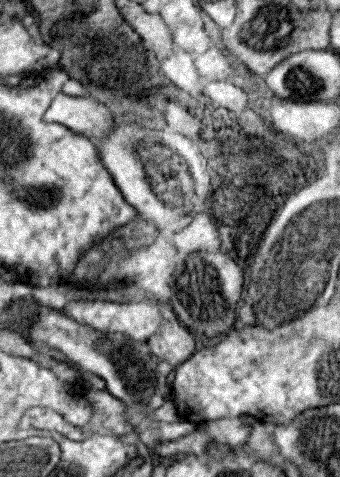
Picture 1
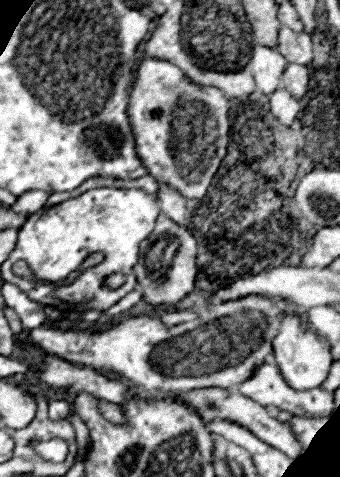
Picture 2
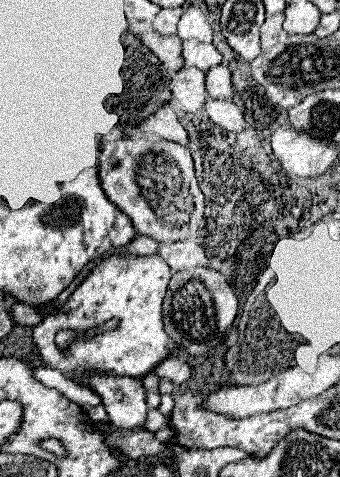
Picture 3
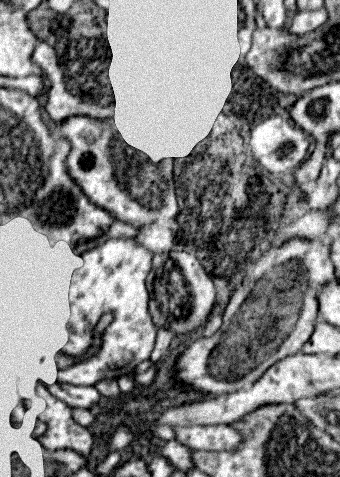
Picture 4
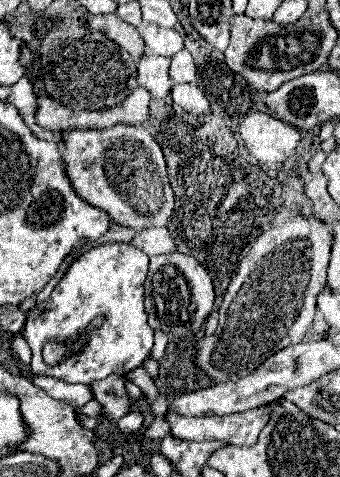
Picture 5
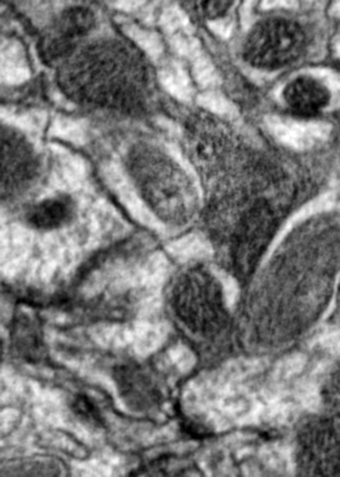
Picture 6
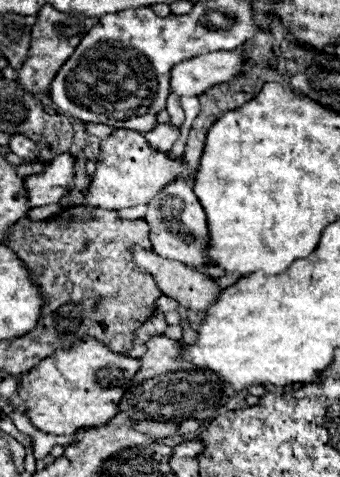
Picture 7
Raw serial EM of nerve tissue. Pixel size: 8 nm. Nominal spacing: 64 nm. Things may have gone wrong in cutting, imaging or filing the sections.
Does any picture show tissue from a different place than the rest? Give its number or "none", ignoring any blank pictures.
7

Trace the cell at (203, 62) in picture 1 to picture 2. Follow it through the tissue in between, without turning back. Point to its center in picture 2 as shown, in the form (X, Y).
(295, 78)

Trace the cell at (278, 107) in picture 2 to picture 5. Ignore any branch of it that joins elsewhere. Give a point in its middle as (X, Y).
(190, 96)

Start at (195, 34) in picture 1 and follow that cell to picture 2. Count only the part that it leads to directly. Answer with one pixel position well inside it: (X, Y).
(296, 48)

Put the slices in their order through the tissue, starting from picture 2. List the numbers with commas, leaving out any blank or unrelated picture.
2, 4, 5, 3, 6, 1

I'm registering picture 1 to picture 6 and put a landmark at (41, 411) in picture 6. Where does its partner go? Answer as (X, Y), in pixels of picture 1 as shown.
(37, 393)

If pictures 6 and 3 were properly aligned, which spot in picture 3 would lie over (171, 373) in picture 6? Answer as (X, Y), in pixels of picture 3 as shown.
(164, 385)

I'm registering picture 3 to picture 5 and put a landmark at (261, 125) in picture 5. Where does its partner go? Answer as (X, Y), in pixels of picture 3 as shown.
(287, 139)

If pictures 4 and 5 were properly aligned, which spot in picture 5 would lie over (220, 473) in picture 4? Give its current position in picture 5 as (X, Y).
(223, 468)

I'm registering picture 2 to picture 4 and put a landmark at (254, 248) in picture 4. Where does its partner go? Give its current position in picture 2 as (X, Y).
(253, 275)

